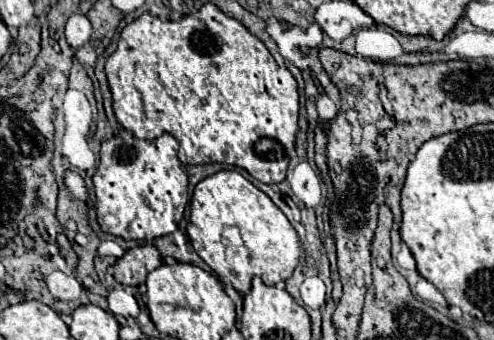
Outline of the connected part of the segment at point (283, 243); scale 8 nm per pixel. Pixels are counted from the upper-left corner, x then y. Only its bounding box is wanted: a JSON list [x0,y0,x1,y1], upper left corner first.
[187,171,301,293]

